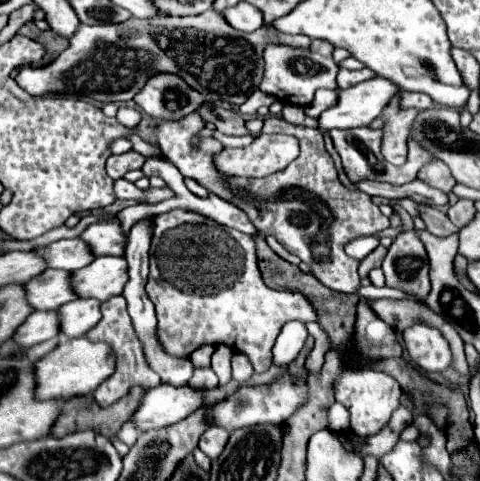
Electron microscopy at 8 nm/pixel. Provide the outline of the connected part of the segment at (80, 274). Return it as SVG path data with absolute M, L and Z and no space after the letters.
M100 256L90 266L70 272L70 284L78 298L96 298L100 302L122 294L128 280L126 260L122 256Z

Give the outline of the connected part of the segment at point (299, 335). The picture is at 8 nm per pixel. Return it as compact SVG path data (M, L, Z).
M286 322L274 344L274 364L286 368L302 350L308 332L302 322Z

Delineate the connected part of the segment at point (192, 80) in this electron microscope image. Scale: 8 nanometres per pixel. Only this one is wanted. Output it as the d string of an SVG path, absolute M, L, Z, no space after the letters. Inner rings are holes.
M206 10L198 16L156 16L156 18L128 18L128 22L120 24L100 24L100 26L88 26L80 24L78 32L70 38L70 44L64 52L60 52L50 64L46 66L24 66L20 74L16 76L16 82L20 88L24 88L32 96L48 96L50 92L54 96L70 94L70 96L84 96L96 102L122 102L132 100L138 90L144 88L148 78L154 74L176 74L188 82L196 92L204 94L208 100L226 100L230 104L240 106L246 102L246 98L258 88L262 80L262 50L266 44L290 44L290 46L308 46L312 38L308 36L290 36L280 30L276 30L272 24L262 24L256 32L240 32L232 30L228 22L224 22L222 14L218 10Z

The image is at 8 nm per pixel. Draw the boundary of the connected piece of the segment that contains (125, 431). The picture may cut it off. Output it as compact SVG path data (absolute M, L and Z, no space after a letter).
M126 422L126 424L122 426L122 430L118 430L118 434L116 434L116 438L122 440L124 444L128 444L128 446L132 446L132 444L136 442L136 438L138 438L136 428L132 428L132 426L134 426L132 422Z

